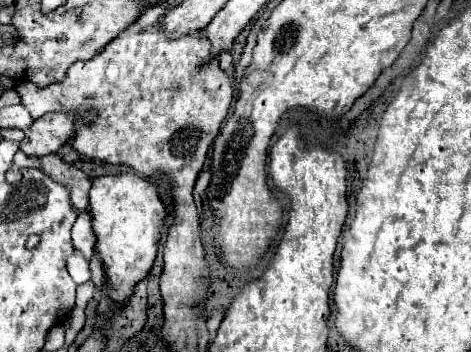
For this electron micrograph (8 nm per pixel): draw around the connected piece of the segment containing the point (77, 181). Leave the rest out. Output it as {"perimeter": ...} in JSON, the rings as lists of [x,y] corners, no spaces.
{"perimeter":[[[20,152],[16,154],[16,168],[34,166],[34,168],[40,168],[40,170],[48,172],[48,176],[52,176],[56,182],[60,182],[60,184],[70,188],[72,204],[74,204],[76,210],[88,208],[88,192],[90,192],[92,180],[90,180],[90,176],[86,172],[82,172],[74,164],[68,164],[58,154],[46,154],[46,156],[28,156],[26,154],[24,158],[22,156],[24,154],[20,154]]]}

